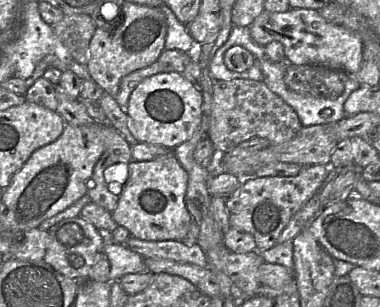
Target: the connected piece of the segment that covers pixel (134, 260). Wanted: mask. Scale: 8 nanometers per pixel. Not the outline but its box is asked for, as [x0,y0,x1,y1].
[103,232,148,282]

